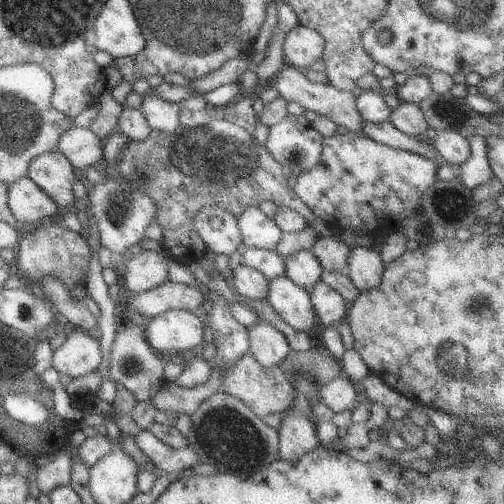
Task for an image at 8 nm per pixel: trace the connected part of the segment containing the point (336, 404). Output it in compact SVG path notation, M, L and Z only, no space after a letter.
M346 376L330 381L321 388L321 400L336 414L344 410L353 411L358 405L354 382Z

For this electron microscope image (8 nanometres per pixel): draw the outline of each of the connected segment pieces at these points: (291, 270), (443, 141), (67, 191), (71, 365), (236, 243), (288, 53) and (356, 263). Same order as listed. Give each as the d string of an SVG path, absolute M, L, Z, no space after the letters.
M312 250L294 252L294 254L288 255L285 261L285 275L298 286L312 292L315 284L321 280L323 271L323 266Z
M440 131L431 134L433 147L445 164L460 166L471 155L471 146L467 138L454 131Z
M58 150L51 151L34 158L30 163L27 176L30 177L42 190L44 190L46 194L49 194L50 198L53 198L53 201L57 202L61 212L65 211L66 207L69 205L77 204L72 190L72 185L76 182L73 166L62 152Z
M69 328L64 343L54 350L53 367L75 379L98 372L102 355L99 343L88 332Z
M220 207L202 209L195 218L195 229L213 253L230 256L243 246L237 218Z
M298 24L286 35L283 55L286 58L286 64L308 70L321 58L324 47L324 37L317 30Z
M358 246L351 250L346 273L360 292L376 288L382 280L386 264L381 251L374 247Z

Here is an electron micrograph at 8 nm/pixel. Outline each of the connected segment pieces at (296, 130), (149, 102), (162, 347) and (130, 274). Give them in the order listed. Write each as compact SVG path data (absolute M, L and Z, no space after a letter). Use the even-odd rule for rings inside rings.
M286 115L282 122L270 127L266 148L276 162L288 166L292 170L291 175L299 177L319 163L323 151L322 139L313 123L304 115Z
M149 95L141 109L153 129L172 133L178 128L182 110L180 104L164 100L157 95Z
M168 309L162 314L155 316L146 329L146 338L148 339L149 345L155 350L159 355L172 355L175 352L178 355L185 355L188 352L196 350L196 346L202 344L208 338L208 330L204 326L202 319L192 311L187 311L184 309Z
M143 250L128 262L121 285L134 296L158 288L168 280L167 257L156 251Z

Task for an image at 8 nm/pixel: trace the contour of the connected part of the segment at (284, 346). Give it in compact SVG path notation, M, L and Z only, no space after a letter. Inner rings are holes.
M258 322L248 336L249 351L266 368L281 365L291 350L284 334L266 322Z

